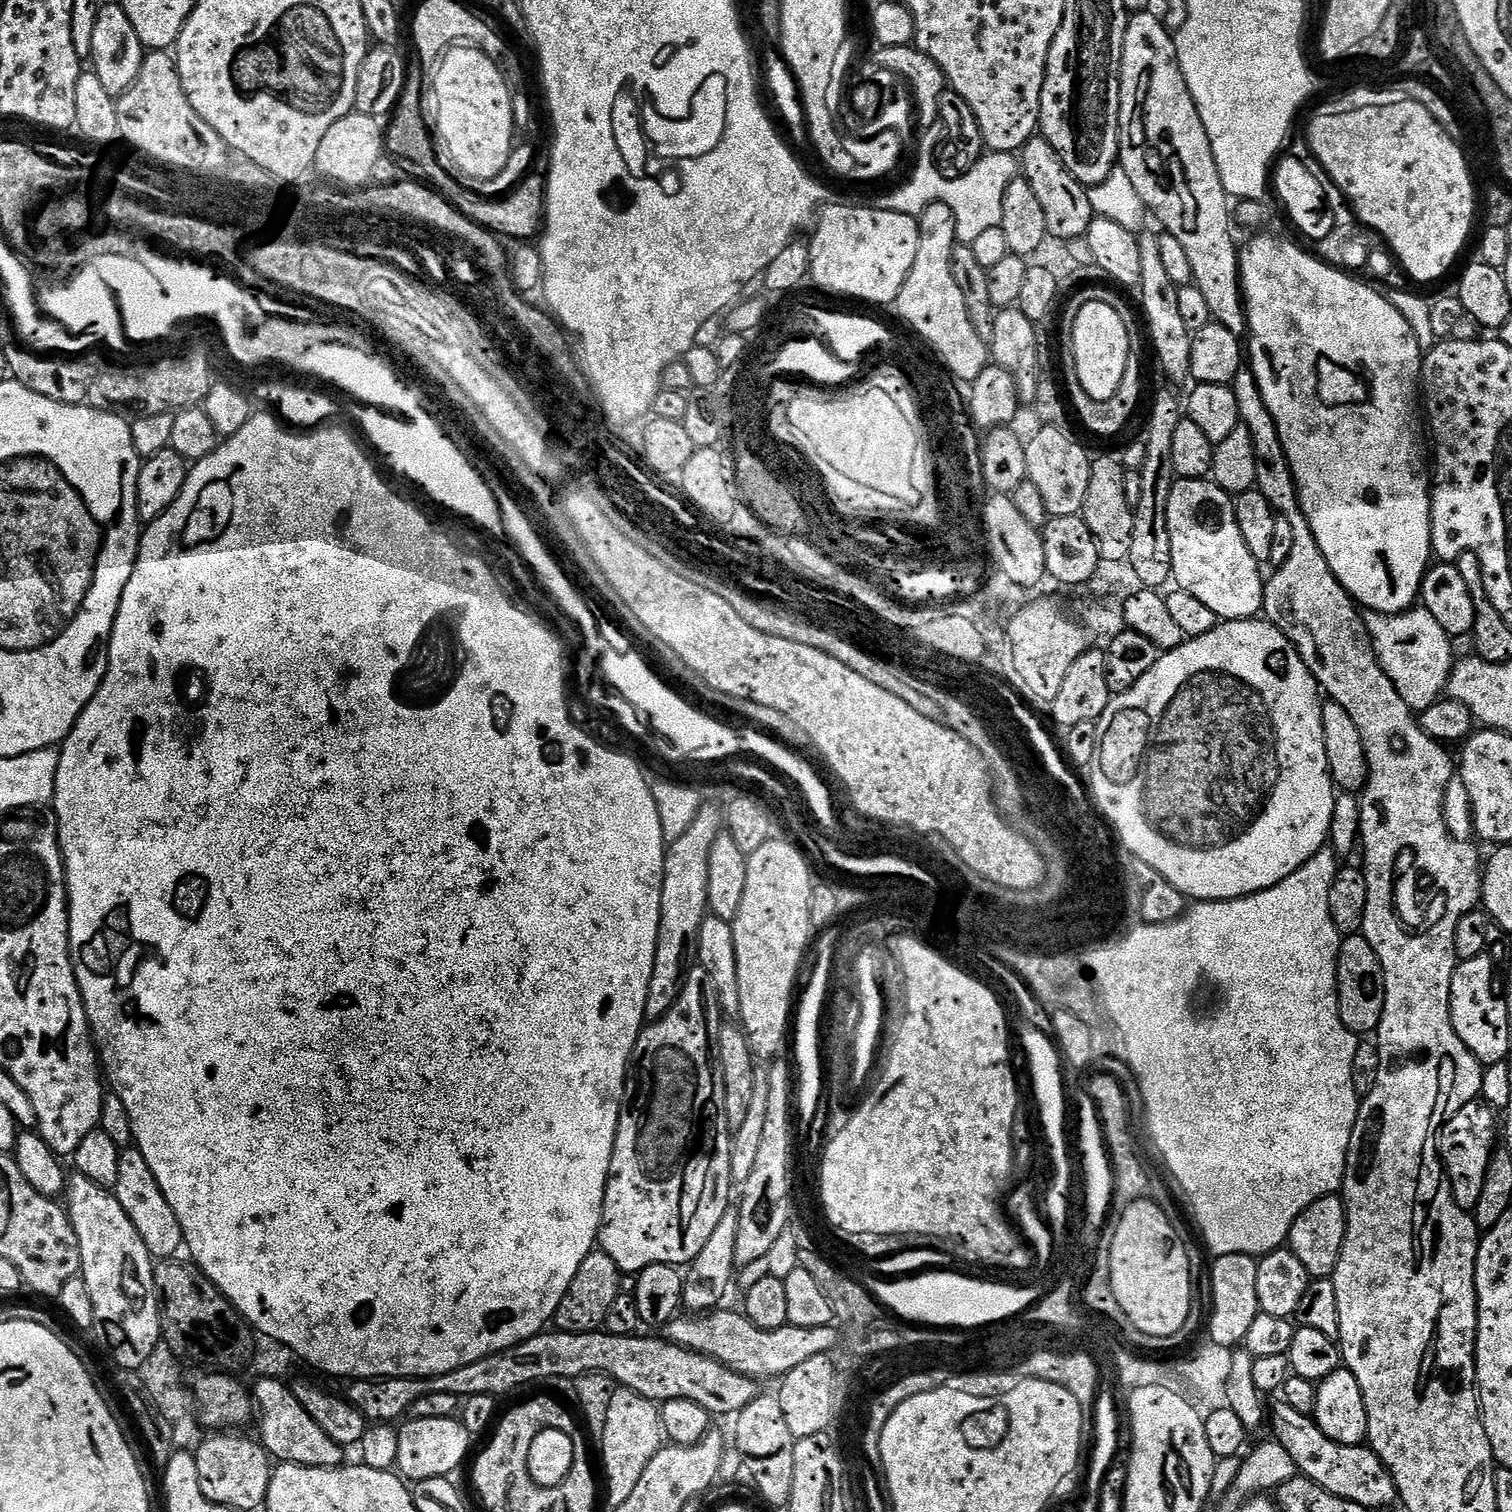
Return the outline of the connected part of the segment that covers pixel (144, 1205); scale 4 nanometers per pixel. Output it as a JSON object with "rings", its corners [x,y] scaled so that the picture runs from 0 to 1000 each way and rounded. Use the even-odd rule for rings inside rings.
{"rings":[[[83,759],[78,766],[78,782],[75,790],[83,802],[84,806],[89,808],[92,818],[97,823],[99,830],[104,834],[110,833],[117,830],[116,828],[122,825],[122,814],[118,808],[118,803],[112,800],[112,795],[110,795],[110,790],[107,790],[107,784],[104,784],[104,779],[102,779],[102,774],[99,774],[97,766],[94,766],[92,759]]]}

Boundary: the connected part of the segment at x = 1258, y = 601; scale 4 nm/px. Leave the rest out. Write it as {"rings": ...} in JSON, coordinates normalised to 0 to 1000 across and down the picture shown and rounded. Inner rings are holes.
{"rings":[[[778,317],[774,324],[774,332],[771,335],[771,343],[774,348],[774,366],[775,367],[775,384],[780,391],[790,393],[792,398],[800,401],[808,411],[827,410],[834,407],[836,401],[837,379],[833,379],[834,371],[827,366],[819,351],[817,331],[809,325],[801,317]]]}

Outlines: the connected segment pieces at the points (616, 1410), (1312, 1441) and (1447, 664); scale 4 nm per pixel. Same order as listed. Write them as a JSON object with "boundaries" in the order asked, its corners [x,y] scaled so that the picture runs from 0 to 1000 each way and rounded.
{"boundaries":[[[[408,917],[406,925],[403,925],[403,933],[401,935],[401,946],[396,950],[397,960],[399,962],[399,976],[402,978],[403,998],[407,999],[419,988],[425,972],[438,957],[438,942],[437,931],[419,919]]],[[[845,927],[840,931],[841,949],[853,962],[858,974],[866,978],[874,985],[882,988],[888,992],[898,993],[903,999],[907,997],[918,997],[924,994],[923,981],[913,966],[913,963],[902,955],[888,955],[882,954],[882,951],[877,951],[870,942],[870,938],[864,935],[858,935],[856,930]]],[[[941,401],[935,401],[924,407],[917,407],[913,405],[905,405],[902,413],[907,423],[910,435],[915,442],[915,445],[922,451],[925,459],[938,472],[949,466],[951,461],[957,456],[958,447],[960,445],[962,433],[961,424],[951,414],[948,406],[944,405]]]]}

